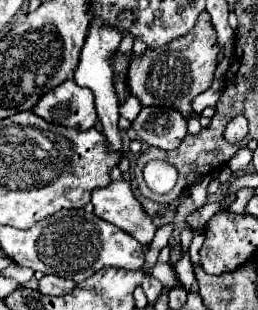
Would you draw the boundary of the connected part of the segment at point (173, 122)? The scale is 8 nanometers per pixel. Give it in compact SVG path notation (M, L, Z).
M142 106L140 114L132 122L132 128L142 142L162 150L176 150L182 138L188 134L188 122L176 108Z

